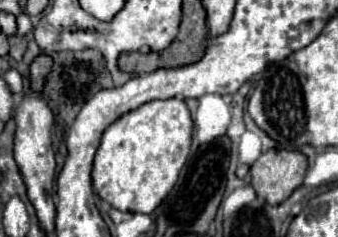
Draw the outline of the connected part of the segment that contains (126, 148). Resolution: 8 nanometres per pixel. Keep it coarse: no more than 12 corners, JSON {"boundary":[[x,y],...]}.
{"boundary":[[183,99],[111,123],[91,183],[111,207],[151,213],[191,147]]}

